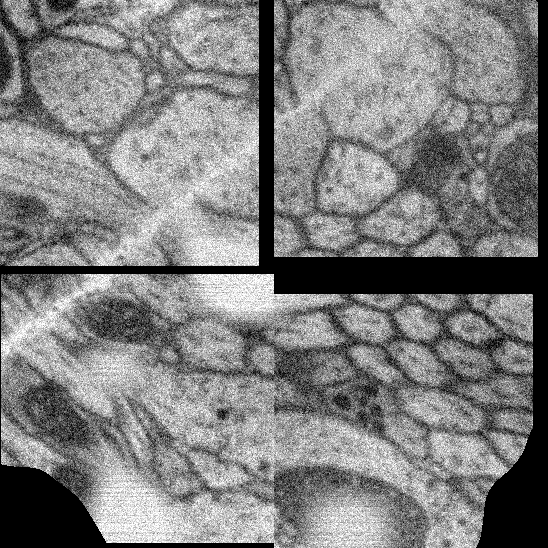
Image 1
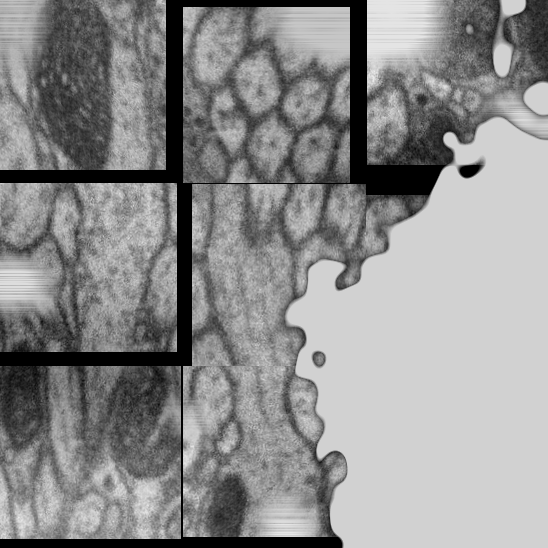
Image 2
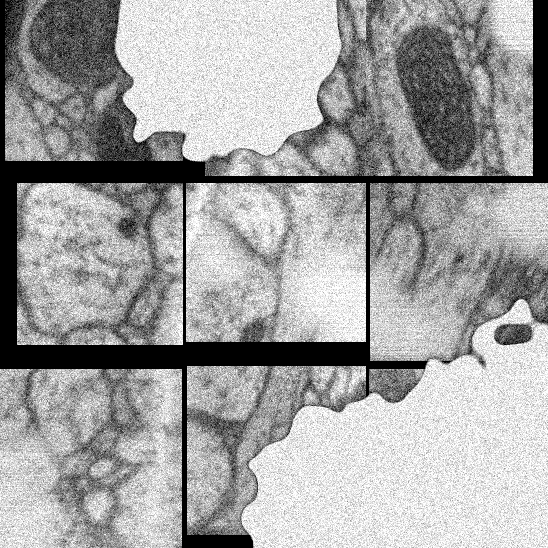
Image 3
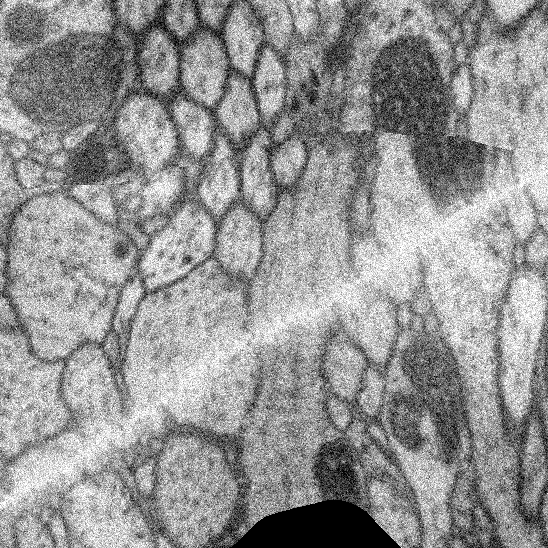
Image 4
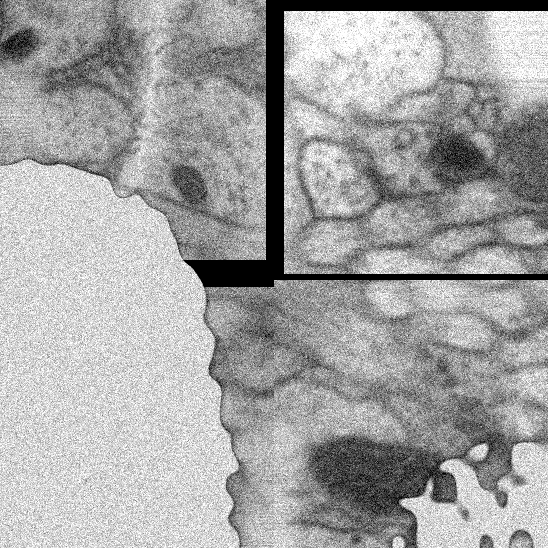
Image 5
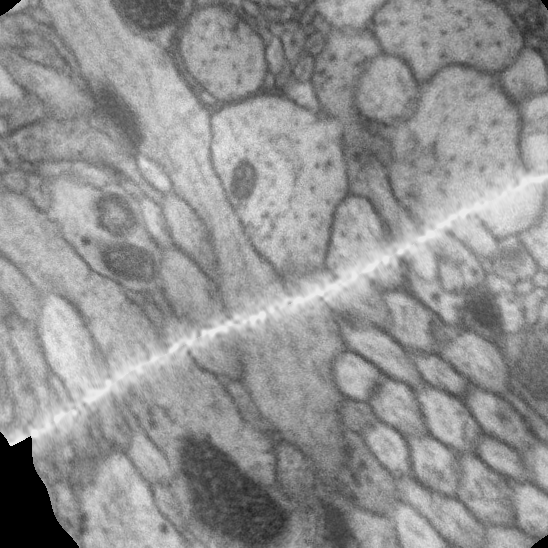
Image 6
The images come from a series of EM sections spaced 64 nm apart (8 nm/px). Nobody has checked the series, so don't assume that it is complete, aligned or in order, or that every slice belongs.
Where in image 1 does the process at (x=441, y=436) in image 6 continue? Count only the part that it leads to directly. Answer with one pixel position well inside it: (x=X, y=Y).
(x=413, y=323)

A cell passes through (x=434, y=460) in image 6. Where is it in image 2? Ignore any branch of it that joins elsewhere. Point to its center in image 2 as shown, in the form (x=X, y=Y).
(x=255, y=86)

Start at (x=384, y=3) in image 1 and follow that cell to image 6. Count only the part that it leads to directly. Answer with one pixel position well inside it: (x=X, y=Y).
(x=546, y=142)

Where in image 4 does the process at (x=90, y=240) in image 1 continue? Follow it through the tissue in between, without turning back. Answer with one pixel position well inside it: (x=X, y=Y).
(x=348, y=361)

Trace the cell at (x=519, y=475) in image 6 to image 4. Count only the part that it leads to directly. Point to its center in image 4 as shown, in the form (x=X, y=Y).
(x=179, y=13)

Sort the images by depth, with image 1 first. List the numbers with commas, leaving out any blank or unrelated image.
1, 2, 3, 4, 5, 6

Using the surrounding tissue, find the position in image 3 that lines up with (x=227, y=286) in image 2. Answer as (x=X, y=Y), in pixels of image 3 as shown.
(x=361, y=236)

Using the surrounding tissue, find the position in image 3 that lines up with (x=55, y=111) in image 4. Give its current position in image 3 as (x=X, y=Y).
(x=80, y=64)

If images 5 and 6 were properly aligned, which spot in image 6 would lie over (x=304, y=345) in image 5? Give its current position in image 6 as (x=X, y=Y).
(x=240, y=359)

